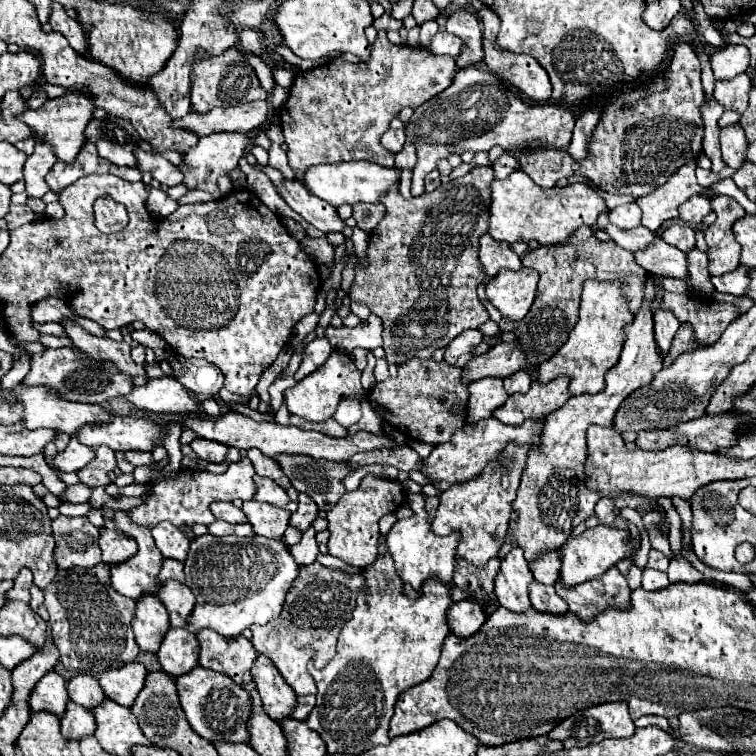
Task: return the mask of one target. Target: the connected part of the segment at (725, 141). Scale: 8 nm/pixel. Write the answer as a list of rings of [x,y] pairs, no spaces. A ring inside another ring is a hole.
[[[730,125],[720,131],[720,143],[722,143],[722,159],[728,167],[738,169],[746,161],[748,151],[748,139],[744,135],[744,129],[740,125]]]

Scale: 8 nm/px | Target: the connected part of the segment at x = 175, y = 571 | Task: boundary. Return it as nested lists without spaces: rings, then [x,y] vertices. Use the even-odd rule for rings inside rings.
[[[164,559],[162,561],[162,571],[158,573],[158,581],[166,583],[168,579],[176,579],[176,581],[184,581],[184,563],[176,561],[176,559]]]

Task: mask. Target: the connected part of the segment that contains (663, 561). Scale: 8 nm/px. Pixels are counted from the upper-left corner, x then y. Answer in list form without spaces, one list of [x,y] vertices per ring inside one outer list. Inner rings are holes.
[[[652,549],[650,555],[648,555],[648,565],[646,565],[646,567],[658,569],[658,571],[666,571],[666,569],[668,569],[668,563],[670,563],[670,561],[668,561],[660,551]]]

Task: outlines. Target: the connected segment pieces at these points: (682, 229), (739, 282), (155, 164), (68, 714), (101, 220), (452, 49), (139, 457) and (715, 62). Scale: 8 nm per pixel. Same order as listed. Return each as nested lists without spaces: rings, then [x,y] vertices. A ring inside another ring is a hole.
[[[672,225],[672,227],[662,231],[662,239],[670,245],[676,245],[682,251],[688,251],[696,245],[694,229],[690,225]]]
[[[740,265],[734,271],[720,275],[720,277],[712,277],[712,283],[716,287],[716,291],[720,293],[732,293],[732,295],[744,295],[746,287],[750,283],[750,269]]]
[[[142,149],[134,151],[134,155],[138,159],[138,169],[140,171],[150,171],[152,177],[158,179],[162,185],[172,187],[172,185],[178,185],[178,183],[184,181],[182,171],[174,163],[166,161],[162,155],[158,155],[158,153],[146,153]]]
[[[68,701],[64,715],[60,717],[62,723],[62,735],[66,739],[80,739],[84,735],[94,735],[96,731],[96,723],[90,711],[86,711],[86,707]]]
[[[108,195],[98,197],[94,201],[94,215],[96,215],[96,227],[104,233],[118,233],[128,225],[128,213],[122,203],[110,199]]]
[[[436,33],[434,39],[432,39],[432,45],[430,45],[430,51],[434,55],[450,55],[450,57],[458,57],[462,53],[462,39],[458,39],[456,35],[450,35],[450,33]]]
[[[130,451],[126,453],[126,459],[136,467],[136,465],[154,465],[154,459],[152,459],[152,453],[138,453],[138,451]]]
[[[728,45],[722,51],[714,53],[710,63],[718,81],[730,81],[748,69],[750,51],[744,45]]]

